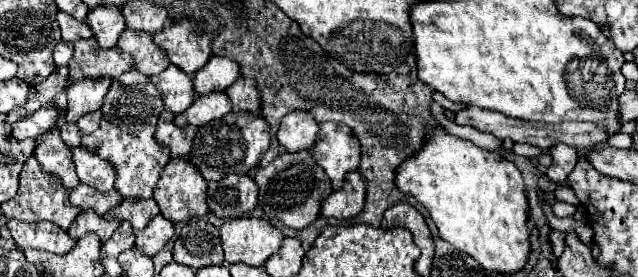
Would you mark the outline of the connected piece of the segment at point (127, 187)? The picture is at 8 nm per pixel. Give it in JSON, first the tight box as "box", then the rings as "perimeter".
{"box":[84,70,170,198],"perimeter":[[[128,70],[122,76],[112,80],[110,92],[104,98],[102,106],[102,124],[100,128],[84,136],[84,144],[108,160],[116,170],[116,192],[122,198],[152,198],[152,188],[158,182],[164,166],[170,162],[168,150],[154,140],[154,130],[164,102],[156,86],[148,76],[138,70]]]}

